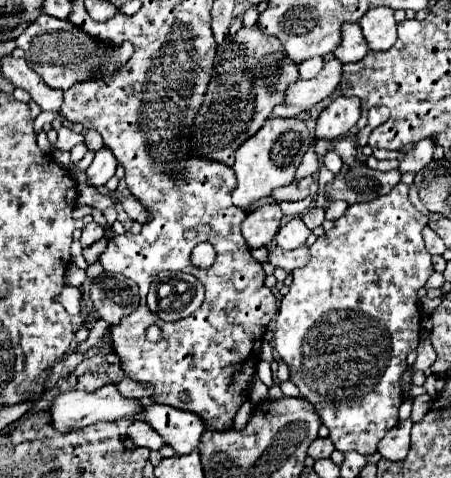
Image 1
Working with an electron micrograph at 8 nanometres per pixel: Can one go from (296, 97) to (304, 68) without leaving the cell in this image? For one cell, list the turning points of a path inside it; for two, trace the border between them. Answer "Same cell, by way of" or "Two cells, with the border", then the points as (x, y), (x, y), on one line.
Two cells, with the border (300, 79), (314, 79), (321, 72), (321, 69), (323, 69), (325, 59)

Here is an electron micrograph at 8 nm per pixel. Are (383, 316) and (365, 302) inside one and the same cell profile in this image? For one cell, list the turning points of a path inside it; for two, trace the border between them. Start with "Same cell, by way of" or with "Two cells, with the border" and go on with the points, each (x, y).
Same cell, by way of (373, 311)

